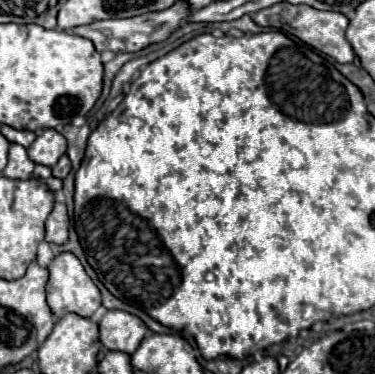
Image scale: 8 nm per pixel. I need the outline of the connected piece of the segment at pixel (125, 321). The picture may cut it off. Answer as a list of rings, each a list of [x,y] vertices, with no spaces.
[[[108,310],[98,322],[98,330],[104,348],[120,350],[126,354],[134,354],[142,338],[148,334],[144,322],[124,310]]]

